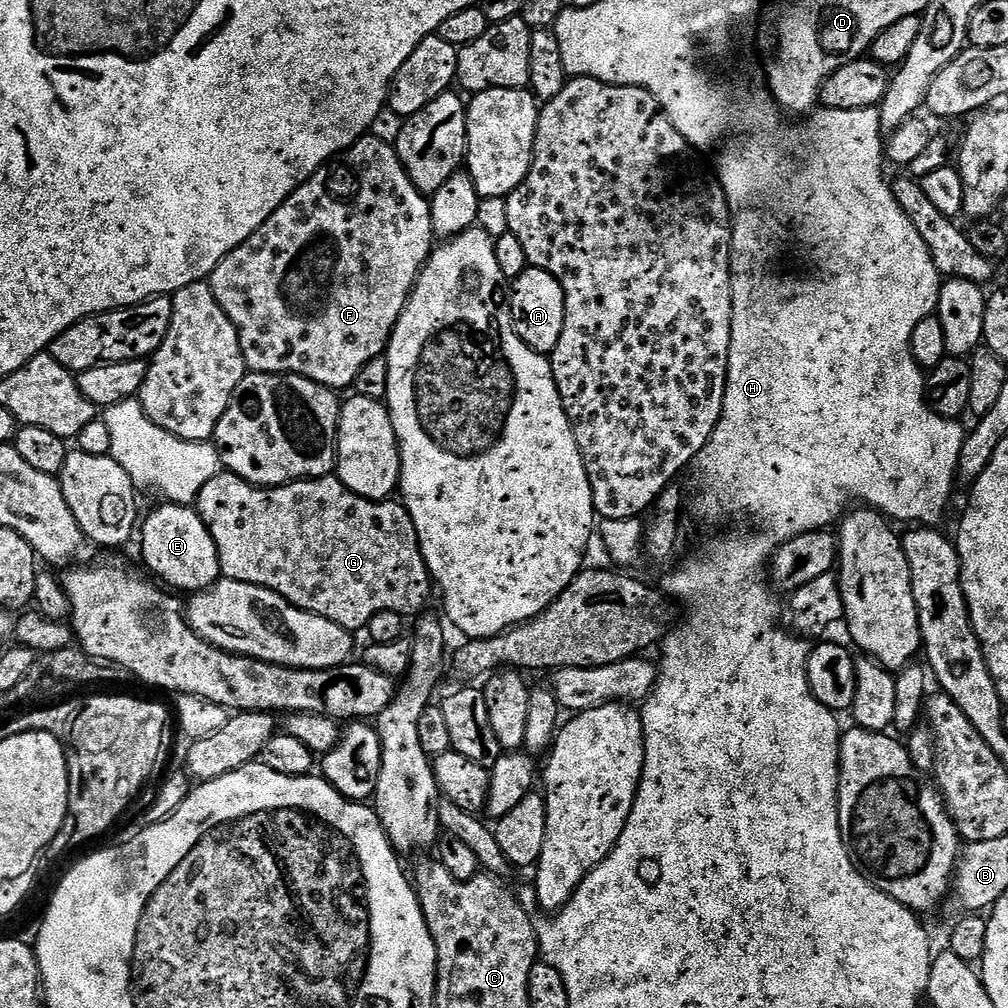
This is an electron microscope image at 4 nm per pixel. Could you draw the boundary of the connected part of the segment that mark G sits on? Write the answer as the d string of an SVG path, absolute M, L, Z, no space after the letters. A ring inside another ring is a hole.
M221 470L202 486L194 507L206 530L210 530L210 538L214 538L220 571L225 577L274 590L294 606L330 618L330 622L356 634L359 628L367 629L370 618L379 612L415 617L427 609L424 607L428 599L434 596L434 581L422 558L418 530L414 530L403 503L394 501L356 496L335 474L317 480L296 480L277 488L259 488Z

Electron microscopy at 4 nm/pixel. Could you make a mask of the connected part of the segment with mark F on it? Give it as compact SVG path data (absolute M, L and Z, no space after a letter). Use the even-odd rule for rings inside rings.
M365 134L345 148L339 156L322 165L305 184L299 184L286 198L286 202L282 202L282 206L278 206L278 210L274 210L274 214L270 214L270 218L266 218L266 222L262 222L262 226L254 230L254 234L250 234L246 242L239 244L212 271L210 283L214 298L218 298L222 310L238 330L244 362L251 371L283 372L290 376L305 376L333 390L351 389L358 378L358 370L362 370L362 366L366 366L370 358L378 358L387 353L392 331L396 329L398 318L404 313L404 307L408 305L416 288L420 271L424 269L424 264L433 251L434 233L430 222L429 197L414 186L393 145L382 142L371 134Z

